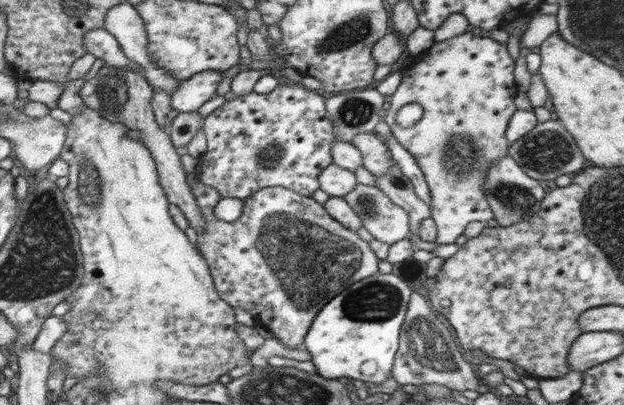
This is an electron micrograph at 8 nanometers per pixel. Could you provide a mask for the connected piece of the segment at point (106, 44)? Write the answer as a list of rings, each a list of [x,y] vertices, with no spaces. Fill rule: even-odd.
[[[94,28],[89,32],[85,32],[82,41],[88,52],[96,58],[104,60],[105,65],[111,65],[119,70],[139,71],[144,76],[144,70],[134,60],[125,56],[117,39],[107,29]]]

